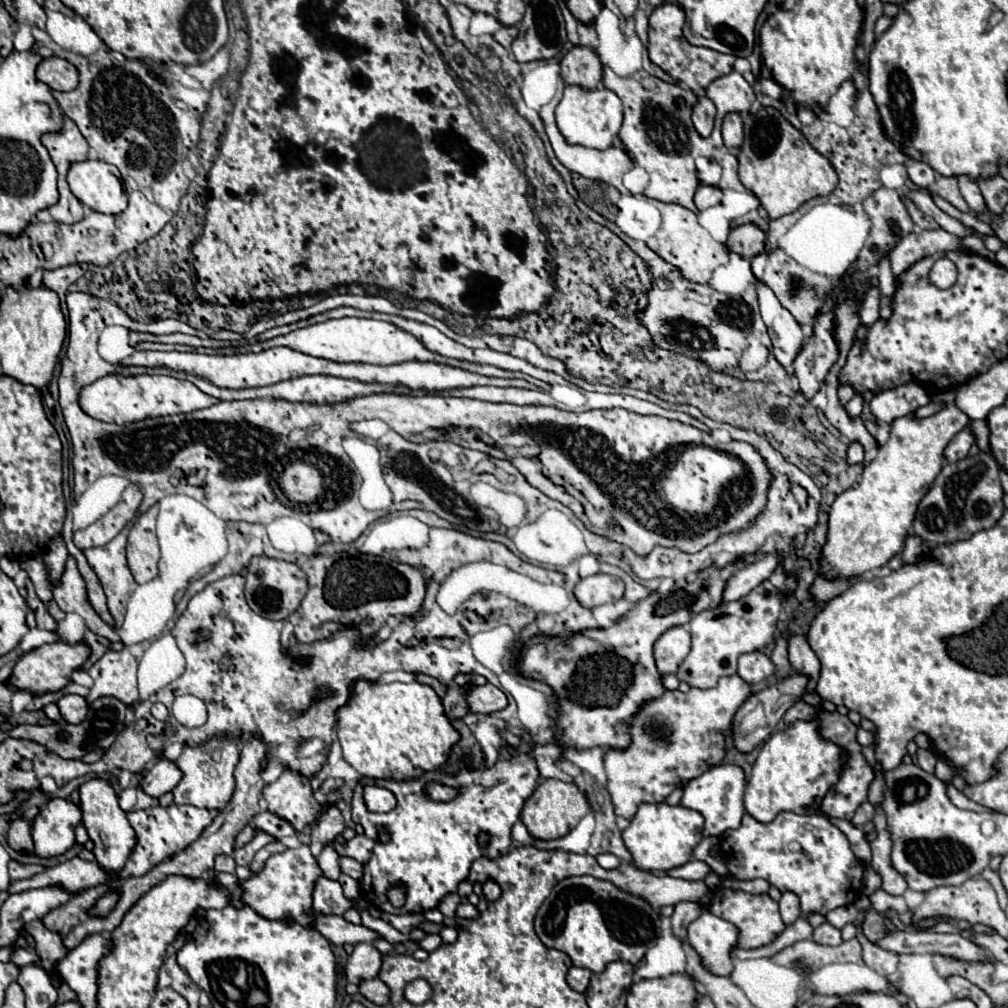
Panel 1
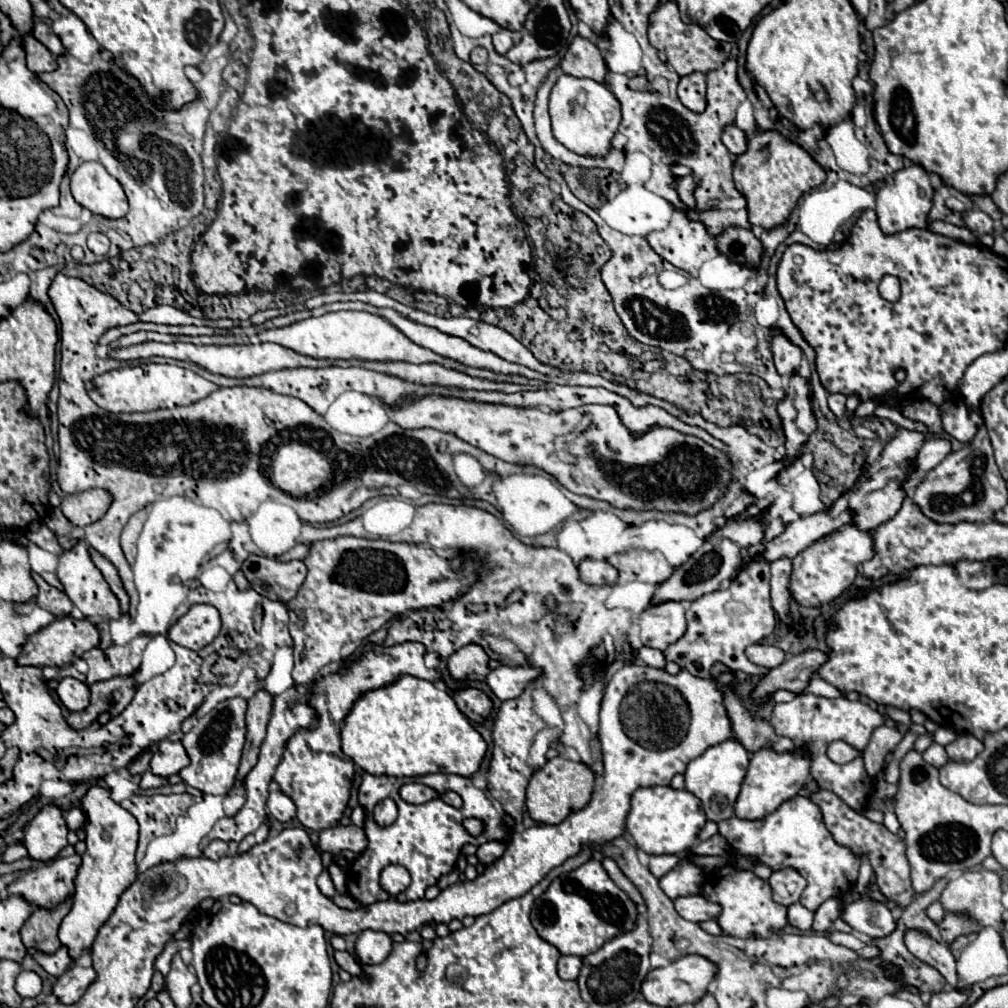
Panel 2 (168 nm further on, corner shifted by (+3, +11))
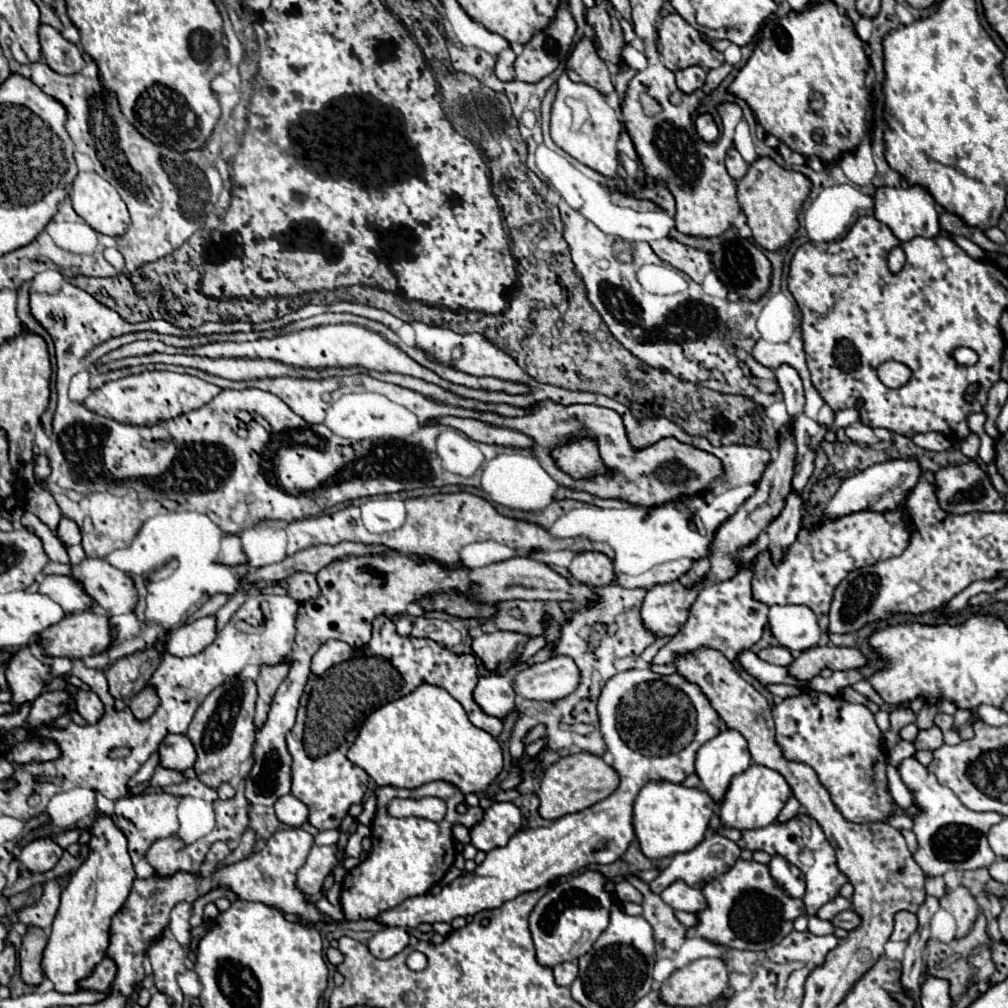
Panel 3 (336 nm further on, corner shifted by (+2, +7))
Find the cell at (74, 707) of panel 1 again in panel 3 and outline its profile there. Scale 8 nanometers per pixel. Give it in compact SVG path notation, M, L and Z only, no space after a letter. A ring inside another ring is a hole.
M78 690L78 692L76 692L76 710L80 712L80 716L82 716L88 724L96 724L96 722L102 718L104 704L102 704L102 700L100 700L94 692Z

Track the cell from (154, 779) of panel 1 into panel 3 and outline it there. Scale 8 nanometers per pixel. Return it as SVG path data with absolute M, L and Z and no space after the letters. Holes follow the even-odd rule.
M170 734L162 740L160 744L160 764L164 768L172 768L172 770L188 770L194 766L196 762L196 752L194 746L190 744L190 738L186 734Z

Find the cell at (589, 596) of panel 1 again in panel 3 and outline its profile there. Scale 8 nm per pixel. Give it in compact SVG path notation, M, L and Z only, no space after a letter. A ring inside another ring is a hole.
M578 552L568 570L574 580L590 586L606 586L616 578L612 560L602 552Z

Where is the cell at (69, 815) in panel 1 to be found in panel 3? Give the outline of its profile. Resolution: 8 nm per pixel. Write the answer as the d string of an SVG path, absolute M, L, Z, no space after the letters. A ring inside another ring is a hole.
M36 840L30 842L18 856L20 862L20 870L28 870L28 872L48 872L56 866L56 862L62 856L62 848L50 840Z

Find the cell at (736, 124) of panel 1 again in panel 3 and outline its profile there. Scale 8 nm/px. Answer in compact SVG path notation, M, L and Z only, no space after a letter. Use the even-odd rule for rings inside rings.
M730 148L730 150L728 150L726 170L728 170L728 174L730 174L734 180L740 180L740 178L746 174L746 170L748 170L748 164L742 160L742 156L738 154L736 148Z

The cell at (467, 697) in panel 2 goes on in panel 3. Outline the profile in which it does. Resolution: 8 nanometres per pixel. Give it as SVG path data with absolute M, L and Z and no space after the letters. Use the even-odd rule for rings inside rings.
M378 616L374 620L372 642L362 648L350 648L340 640L328 640L322 644L312 660L312 674L308 676L300 700L296 724L286 736L288 750L294 758L292 794L310 808L308 822L318 830L338 828L342 818L348 814L348 808L362 802L370 776L362 768L354 766L346 758L346 752L354 744L358 730L370 712L410 694L420 684L444 688L462 704L474 726L498 738L502 722L484 714L476 706L472 698L476 682L478 658L474 654L454 654L430 638L400 636L394 622L386 616ZM304 740L310 742L310 750L318 750L318 756L308 756Z

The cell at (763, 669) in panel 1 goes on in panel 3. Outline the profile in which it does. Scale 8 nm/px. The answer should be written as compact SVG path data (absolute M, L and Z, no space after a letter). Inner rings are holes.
M770 646L770 648L764 648L758 652L758 656L770 664L778 664L778 666L790 666L792 664L792 654L788 648L784 646Z

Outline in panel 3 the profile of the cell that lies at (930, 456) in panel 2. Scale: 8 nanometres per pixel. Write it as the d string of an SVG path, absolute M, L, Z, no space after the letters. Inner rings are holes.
M914 458L912 460L888 460L882 464L874 464L874 466L866 468L864 472L842 482L840 490L826 504L826 514L830 518L838 518L838 516L846 516L846 514L858 512L858 510L874 510L874 512L892 510L918 484L920 474L922 474L922 470Z

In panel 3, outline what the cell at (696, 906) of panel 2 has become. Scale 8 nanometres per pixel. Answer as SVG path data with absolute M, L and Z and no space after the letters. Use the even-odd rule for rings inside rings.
M676 880L674 884L670 884L668 888L662 890L660 898L674 910L684 910L684 912L700 912L706 908L706 900L702 896L702 892L698 888L688 886L682 880Z

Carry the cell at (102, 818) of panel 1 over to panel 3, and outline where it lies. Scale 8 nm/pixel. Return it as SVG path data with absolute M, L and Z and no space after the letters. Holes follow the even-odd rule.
M100 816L90 832L90 854L84 864L70 876L66 892L62 892L60 908L56 912L42 958L44 976L52 980L54 990L62 994L78 992L80 982L90 976L96 964L106 956L106 948L110 946L110 920L126 902L136 878L126 836L116 828L112 818Z

